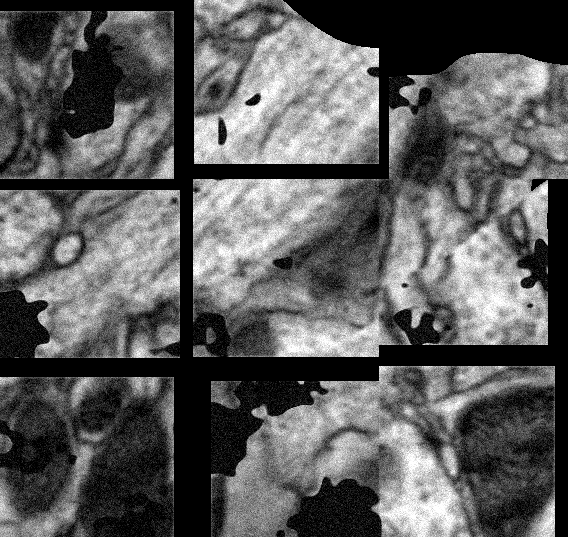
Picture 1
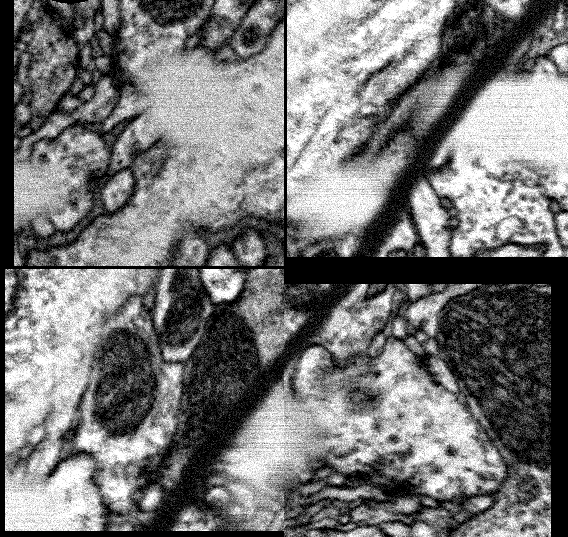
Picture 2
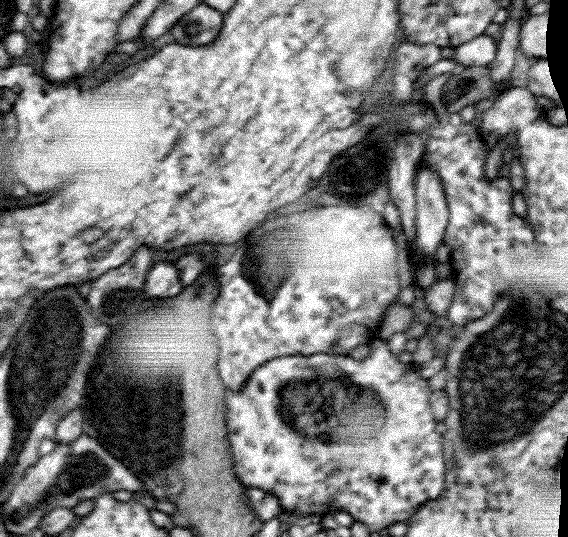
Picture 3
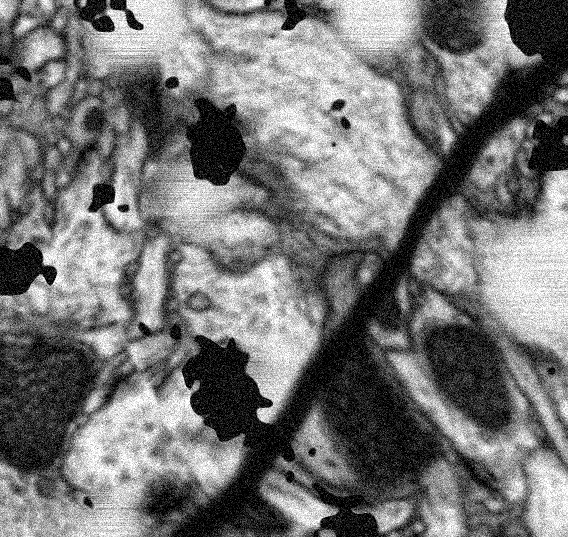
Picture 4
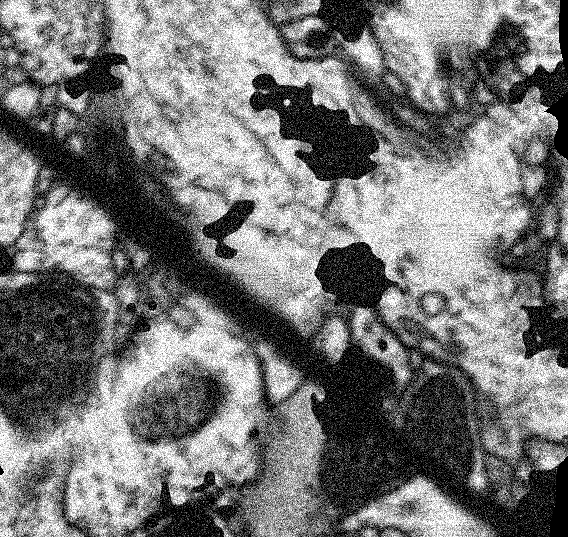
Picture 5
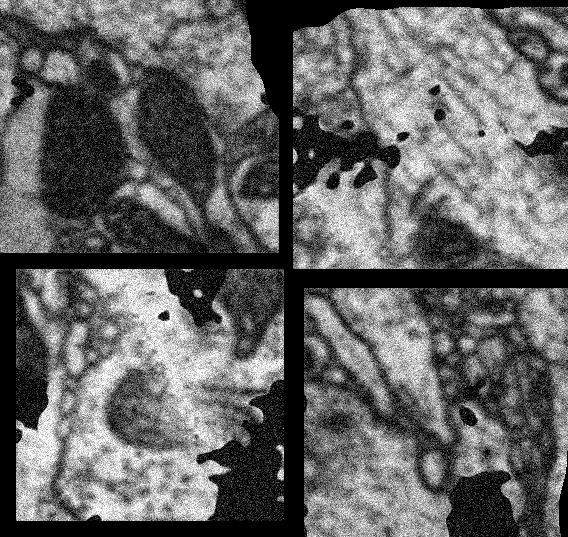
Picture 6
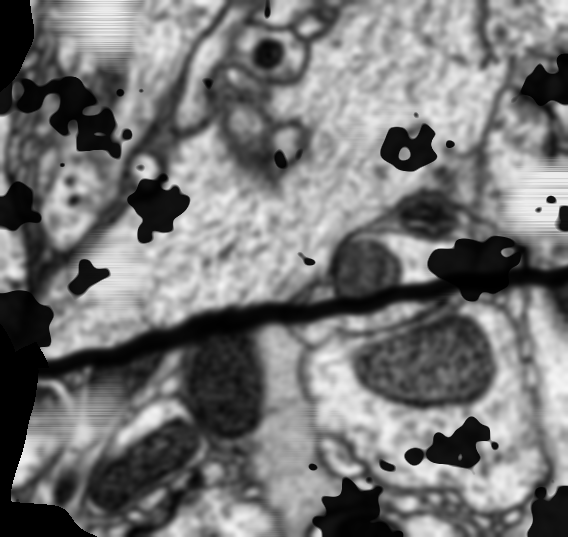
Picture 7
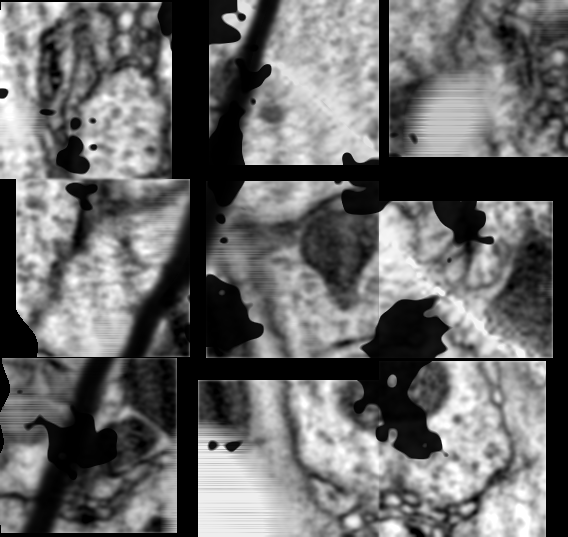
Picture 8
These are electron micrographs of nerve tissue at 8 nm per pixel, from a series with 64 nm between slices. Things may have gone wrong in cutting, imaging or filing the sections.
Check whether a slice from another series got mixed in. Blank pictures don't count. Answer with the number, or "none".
none

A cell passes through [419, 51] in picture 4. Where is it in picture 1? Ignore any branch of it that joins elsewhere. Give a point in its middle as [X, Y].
[211, 54]

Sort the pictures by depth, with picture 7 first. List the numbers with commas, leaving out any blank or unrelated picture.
7, 6, 8, 3, 5, 1, 2, 4

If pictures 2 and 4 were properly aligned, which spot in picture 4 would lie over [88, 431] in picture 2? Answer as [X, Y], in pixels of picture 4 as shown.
[529, 436]

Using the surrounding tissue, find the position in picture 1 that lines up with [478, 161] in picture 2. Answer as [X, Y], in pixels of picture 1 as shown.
[475, 251]

